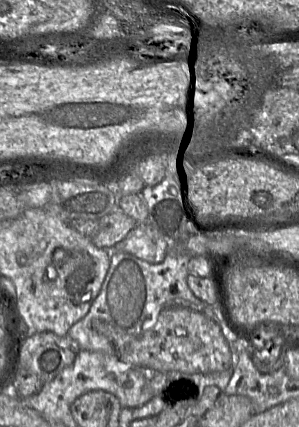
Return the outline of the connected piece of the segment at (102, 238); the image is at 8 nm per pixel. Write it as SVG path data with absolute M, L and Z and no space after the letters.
M118 209L99 219L99 231L91 238L98 248L114 249L134 228L136 222L133 218Z

